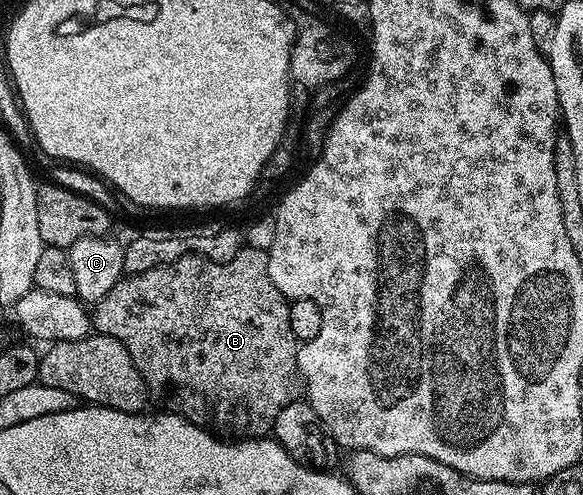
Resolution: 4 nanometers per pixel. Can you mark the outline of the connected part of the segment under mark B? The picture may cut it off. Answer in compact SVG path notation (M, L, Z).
M245 246L229 262L216 262L210 258L204 258L199 253L190 252L181 258L176 258L174 262L156 266L147 272L122 277L121 281L115 284L115 288L111 288L111 292L107 292L107 296L103 296L103 300L99 300L92 307L91 326L96 333L111 336L115 340L119 340L119 344L123 344L123 348L127 348L131 360L135 360L135 368L139 368L139 372L143 376L150 399L154 403L157 401L161 405L158 407L162 411L177 414L191 424L202 426L221 440L264 438L272 435L275 416L279 416L279 412L283 412L283 408L287 408L287 404L298 401L303 394L301 373L297 371L299 343L297 337L291 332L289 303L290 299L284 298L279 292L279 288L275 288L275 284L271 284L269 256L266 251Z

